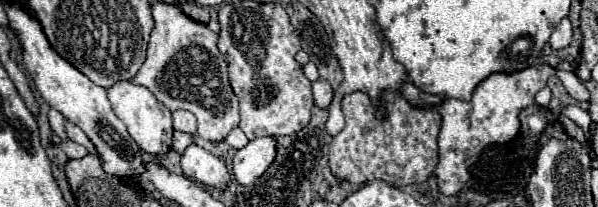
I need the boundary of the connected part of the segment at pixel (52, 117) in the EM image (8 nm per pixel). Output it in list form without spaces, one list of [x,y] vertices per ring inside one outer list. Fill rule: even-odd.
[[[50,110],[48,112],[48,120],[50,120],[50,128],[52,128],[52,132],[56,132],[62,140],[66,138],[66,132],[64,132],[64,116],[58,112],[58,110]]]

